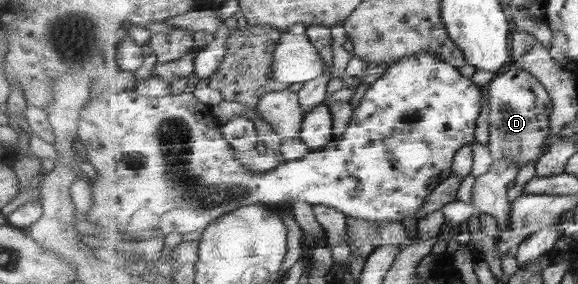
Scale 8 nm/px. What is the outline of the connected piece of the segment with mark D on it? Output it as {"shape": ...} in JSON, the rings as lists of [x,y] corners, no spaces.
{"shape":[[[507,68],[485,86],[490,104],[490,141],[487,148],[495,160],[512,159],[518,168],[524,168],[530,160],[544,156],[554,140],[547,141],[550,132],[550,114],[553,112],[552,97],[547,88],[526,69]]]}

